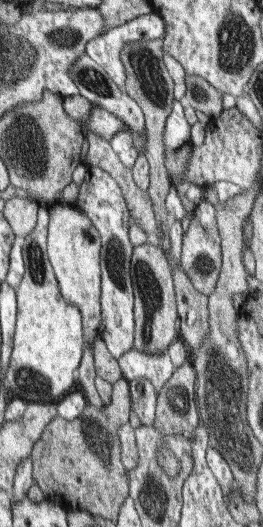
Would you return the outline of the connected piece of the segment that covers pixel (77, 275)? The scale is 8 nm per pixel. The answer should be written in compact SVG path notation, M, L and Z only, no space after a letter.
M50 205L47 235L47 257L53 267L61 295L69 305L75 305L81 313L84 333L84 349L93 348L93 339L101 326L101 271L100 233L94 223L73 205Z

